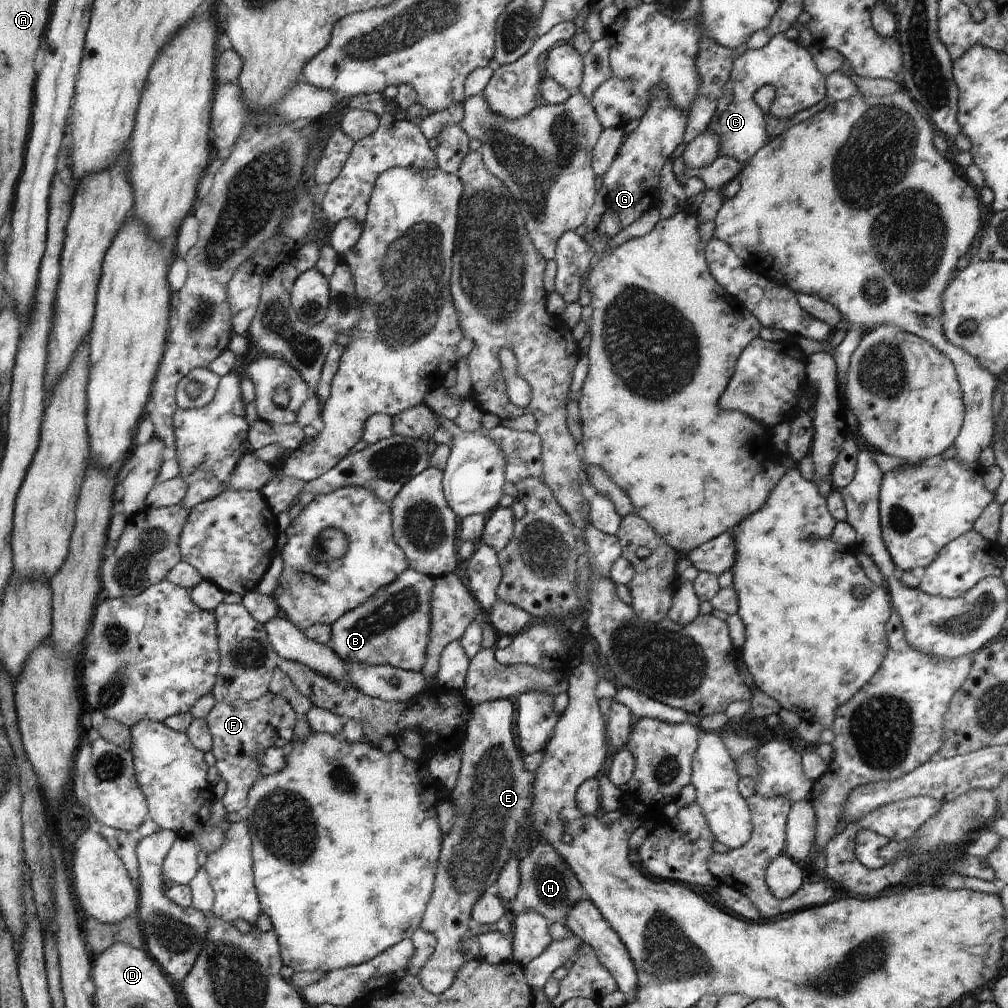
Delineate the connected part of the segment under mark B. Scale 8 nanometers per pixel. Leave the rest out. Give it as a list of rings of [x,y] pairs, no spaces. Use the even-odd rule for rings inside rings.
[[[408,567],[392,584],[384,585],[364,604],[331,624],[331,649],[345,663],[390,665],[405,671],[420,672],[425,663],[431,629],[430,601],[434,583],[434,577]]]

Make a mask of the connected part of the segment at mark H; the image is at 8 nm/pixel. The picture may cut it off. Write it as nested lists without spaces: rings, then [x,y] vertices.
[[[538,841],[526,854],[521,856],[519,871],[521,883],[513,909],[533,908],[546,918],[549,925],[556,922],[564,924],[566,913],[572,908],[572,905],[589,898],[570,870],[568,863],[554,850],[552,845],[546,842]]]

